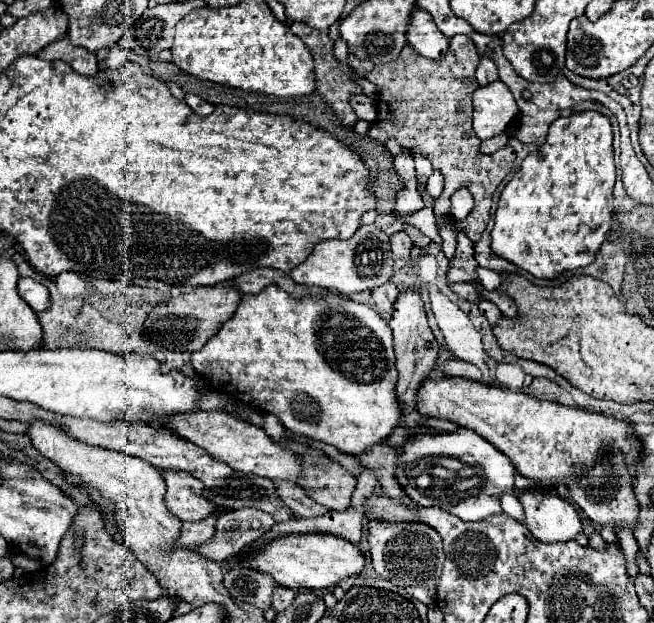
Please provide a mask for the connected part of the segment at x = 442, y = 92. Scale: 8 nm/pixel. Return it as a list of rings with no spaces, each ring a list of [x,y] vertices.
[[[458,34],[450,40],[450,48],[442,60],[422,58],[410,46],[404,46],[394,62],[376,66],[370,72],[370,82],[378,88],[378,118],[368,130],[370,138],[382,144],[394,138],[402,148],[428,158],[432,168],[442,172],[446,186],[442,196],[436,200],[436,214],[450,216],[450,196],[460,188],[468,188],[476,204],[464,220],[457,221],[455,228],[457,231],[464,230],[470,240],[478,240],[486,230],[492,194],[506,174],[512,172],[516,162],[516,152],[512,146],[506,146],[494,154],[478,152],[480,138],[472,132],[472,94],[478,88],[474,76],[478,62],[480,56],[474,42],[468,36]]]

